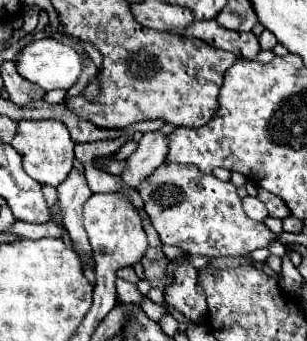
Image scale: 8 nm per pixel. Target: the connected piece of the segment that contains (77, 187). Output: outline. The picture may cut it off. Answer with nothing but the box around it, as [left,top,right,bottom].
[57,169,93,257]

